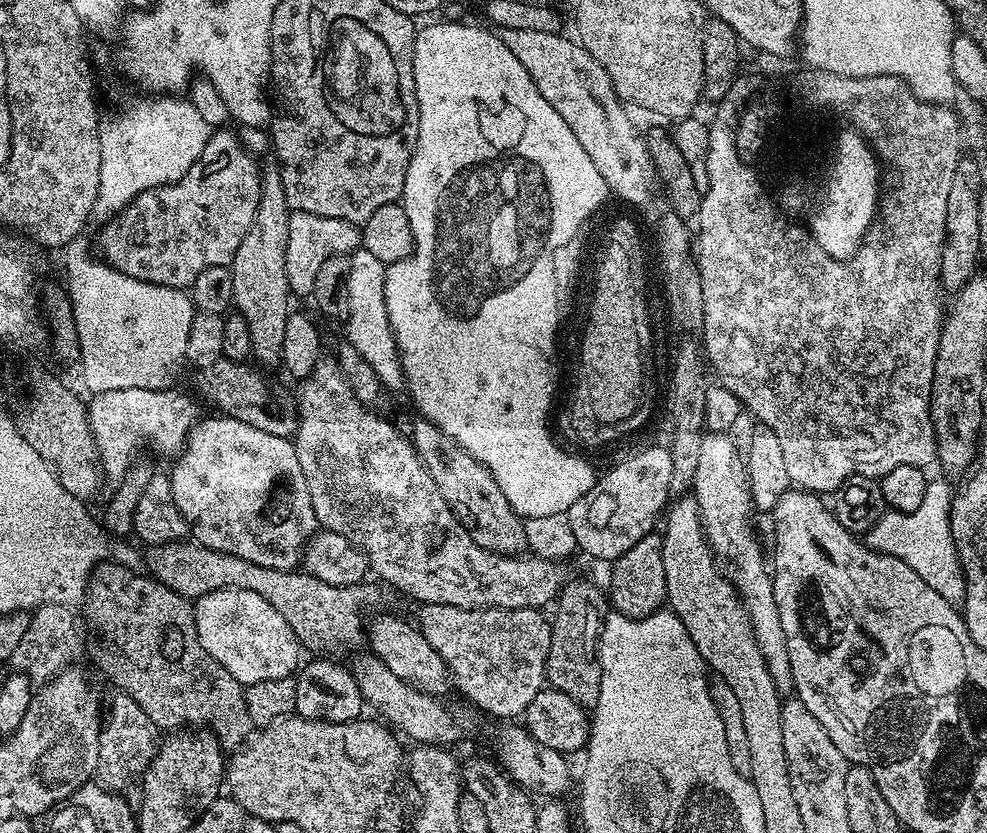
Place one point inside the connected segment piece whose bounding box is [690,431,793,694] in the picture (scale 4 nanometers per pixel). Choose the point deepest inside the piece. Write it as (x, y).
(720, 485)

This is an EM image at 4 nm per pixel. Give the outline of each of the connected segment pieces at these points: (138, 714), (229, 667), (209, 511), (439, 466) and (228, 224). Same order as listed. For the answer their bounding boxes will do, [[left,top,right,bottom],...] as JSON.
[[99,694,162,790],[194,590,302,685],[170,415,317,572],[410,418,528,556],[101,131,260,290]]

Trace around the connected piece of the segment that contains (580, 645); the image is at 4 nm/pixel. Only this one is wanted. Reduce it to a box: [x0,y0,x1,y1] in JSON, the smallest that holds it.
[544,579,606,705]

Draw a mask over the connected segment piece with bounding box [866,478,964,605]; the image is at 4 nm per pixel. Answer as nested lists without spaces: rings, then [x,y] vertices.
[[[929,479],[926,494],[922,494],[922,506],[913,512],[885,511],[884,517],[868,529],[866,543],[875,552],[884,552],[906,562],[906,566],[910,566],[922,582],[934,586],[934,590],[938,590],[938,594],[950,603],[959,605],[964,599],[964,574],[960,570],[948,522],[953,491],[953,485],[948,485],[946,481]]]

